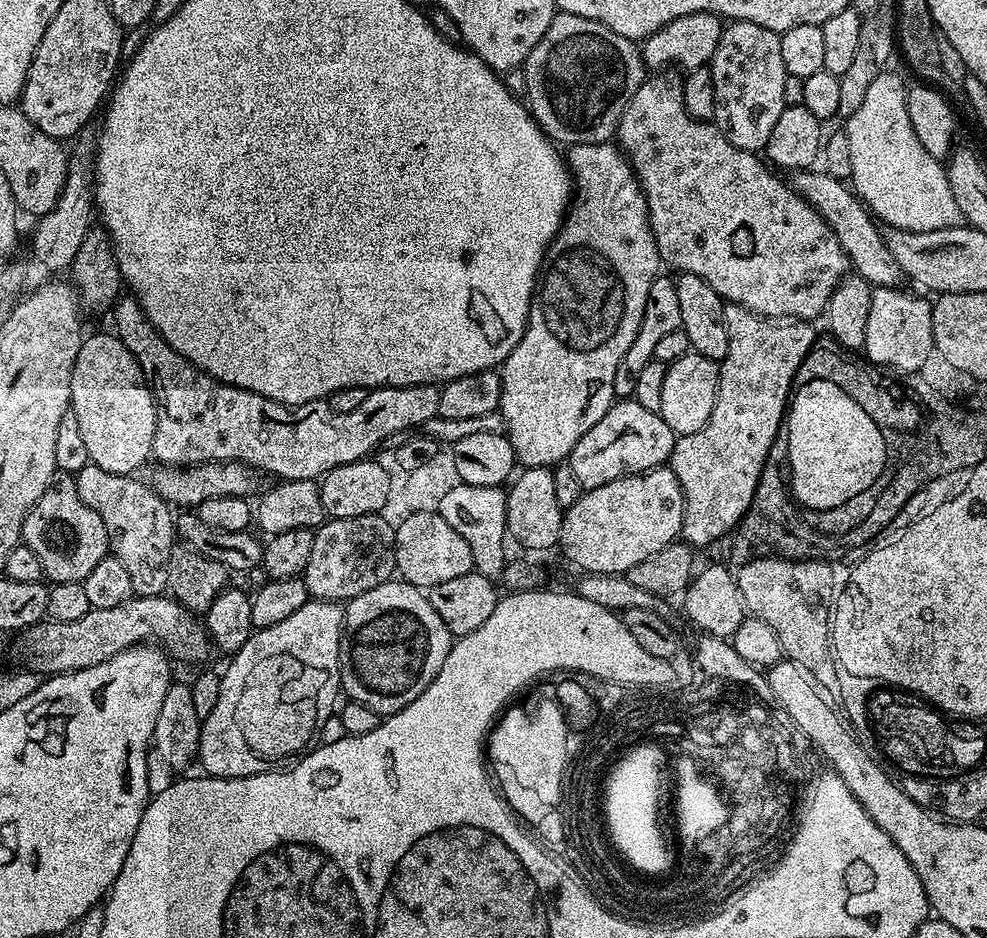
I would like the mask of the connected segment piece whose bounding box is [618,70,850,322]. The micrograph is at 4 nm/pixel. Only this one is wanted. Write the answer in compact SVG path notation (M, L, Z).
M656 70L651 73L638 86L638 90L630 98L626 110L620 119L618 129L618 144L632 171L635 172L637 180L640 182L640 191L643 192L648 203L648 221L654 234L654 242L658 246L658 254L665 265L676 268L677 273L689 272L702 282L714 286L714 290L720 299L730 304L740 304L746 310L750 310L759 316L770 316L773 318L791 318L794 320L815 321L815 316L825 311L829 298L834 294L834 290L840 281L849 275L850 265L848 255L842 250L834 230L830 230L828 223L808 205L803 196L792 187L787 179L779 180L775 176L777 173L757 153L747 152L738 146L734 146L716 127L715 123L706 120L696 120L682 102L684 93L684 81L672 70Z

